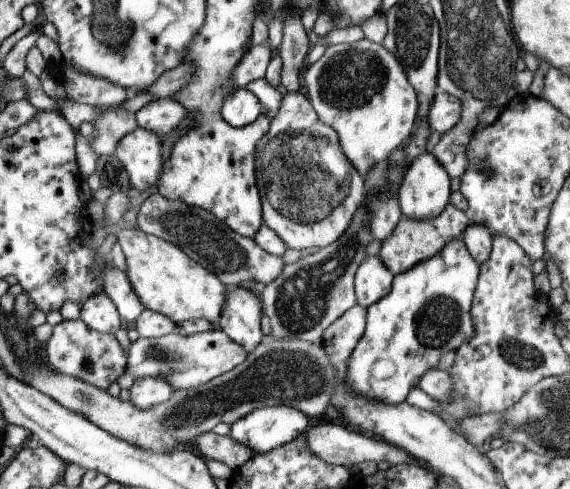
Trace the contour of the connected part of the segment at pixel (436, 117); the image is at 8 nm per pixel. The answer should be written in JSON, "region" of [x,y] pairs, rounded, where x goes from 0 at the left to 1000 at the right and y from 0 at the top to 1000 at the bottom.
{"region":[[[768,186],[756,211],[749,254],[756,266],[779,274],[782,268],[796,264],[807,247],[811,231],[811,211],[788,190]]]}

